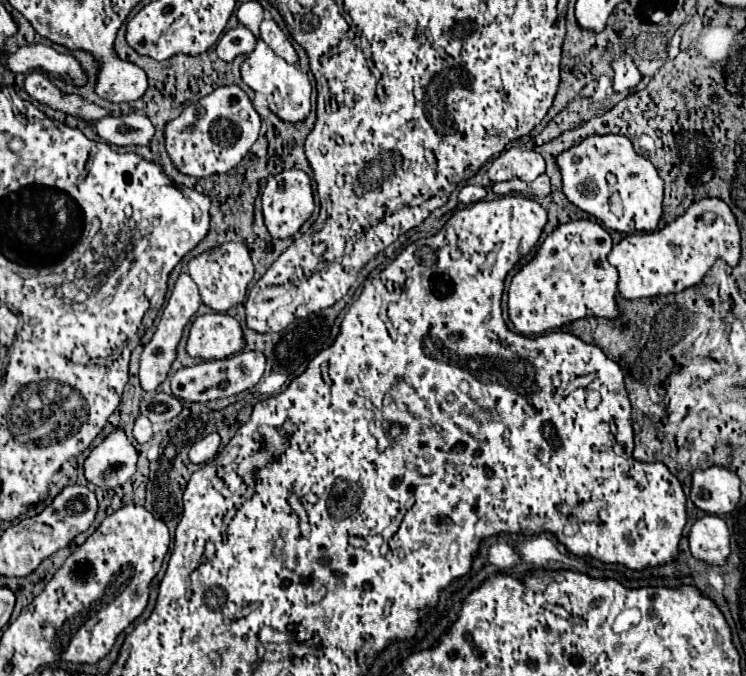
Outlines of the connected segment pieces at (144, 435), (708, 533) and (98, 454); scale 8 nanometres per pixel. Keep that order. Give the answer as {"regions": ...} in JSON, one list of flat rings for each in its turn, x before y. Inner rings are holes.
{"regions":[[[138,414,138,418,136,418,136,422,134,422,134,428,132,428,132,434,134,434,134,440,138,442,138,444,144,444,144,442,148,442,150,438,152,438,152,422,144,416,144,414]],[[702,516,690,530,690,552,696,560,724,566,730,556,730,532,720,516]],[[112,430,84,462,86,480,94,486,120,486,136,472,136,448,122,430]]]}

